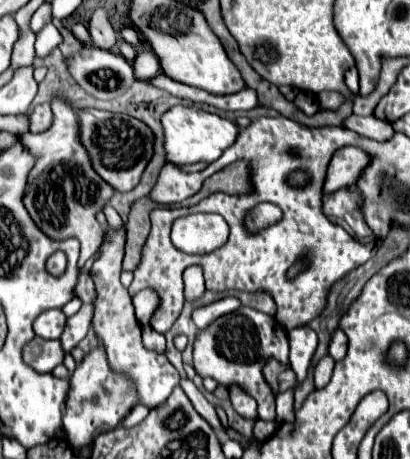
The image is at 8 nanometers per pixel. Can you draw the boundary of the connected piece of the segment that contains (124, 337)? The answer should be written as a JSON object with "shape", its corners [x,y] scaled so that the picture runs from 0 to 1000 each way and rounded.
{"shape":[[[302,497],[288,505],[259,505],[254,532],[249,532],[249,553],[229,571],[220,601],[234,619],[239,649],[229,658],[229,697],[224,710],[244,736],[244,745],[259,758],[268,802],[293,815],[312,815],[332,832],[332,850],[341,863],[341,880],[356,880],[361,889],[380,889],[410,871],[420,850],[439,837],[439,815],[434,806],[410,789],[400,771],[371,767],[351,758],[346,749],[346,710],[327,688],[322,671],[322,649],[312,632],[293,614],[293,593],[298,593],[298,558],[302,558]]]}

